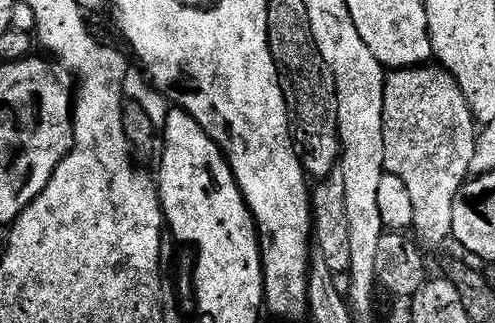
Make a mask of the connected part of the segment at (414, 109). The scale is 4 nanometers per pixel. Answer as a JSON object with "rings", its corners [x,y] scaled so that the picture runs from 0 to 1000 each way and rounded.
{"rings":[[[863,195],[838,201],[832,214],[782,223],[776,269],[776,505],[782,536],[816,554],[816,573],[832,604],[832,709],[855,749],[893,759],[911,743],[913,641],[925,594],[952,545],[947,520],[966,415],[945,307],[905,217]]]}

